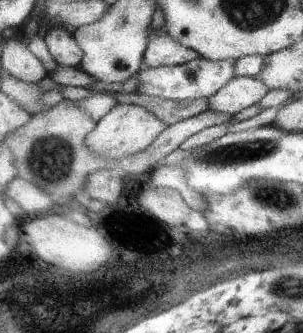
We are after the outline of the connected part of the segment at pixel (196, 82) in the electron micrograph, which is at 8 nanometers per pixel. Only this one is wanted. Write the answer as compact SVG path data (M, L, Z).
M203 57L176 67L144 67L138 73L140 93L174 100L212 99L236 77L236 65L238 59L214 61Z

